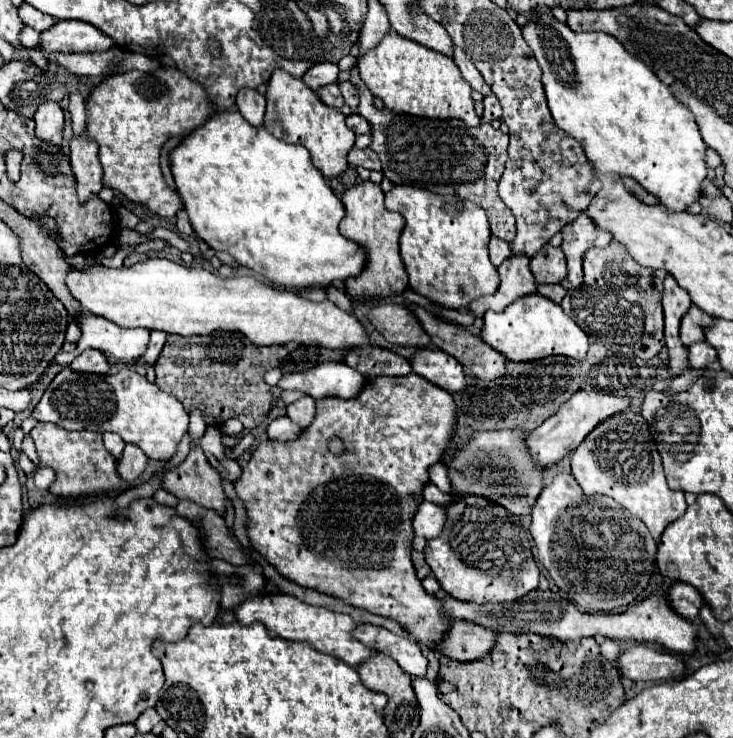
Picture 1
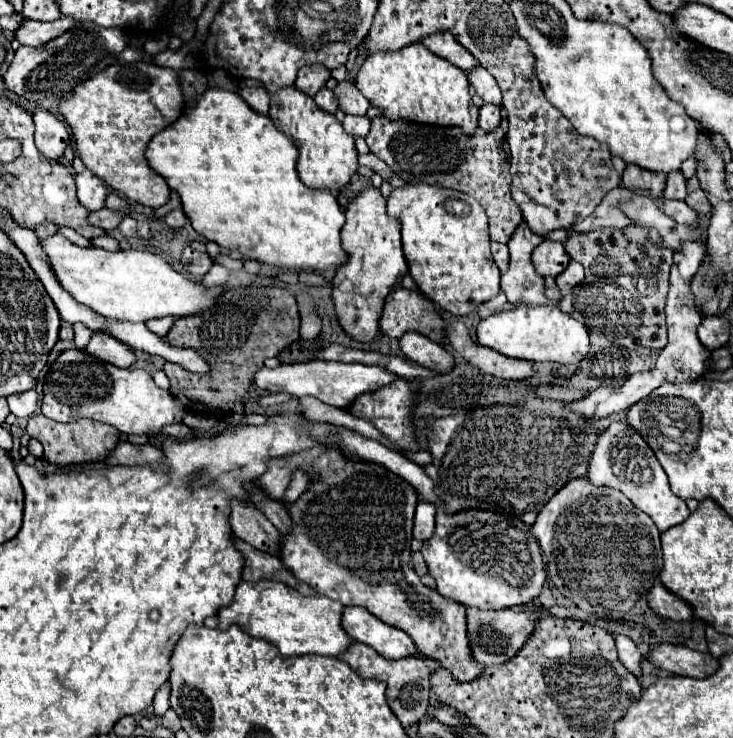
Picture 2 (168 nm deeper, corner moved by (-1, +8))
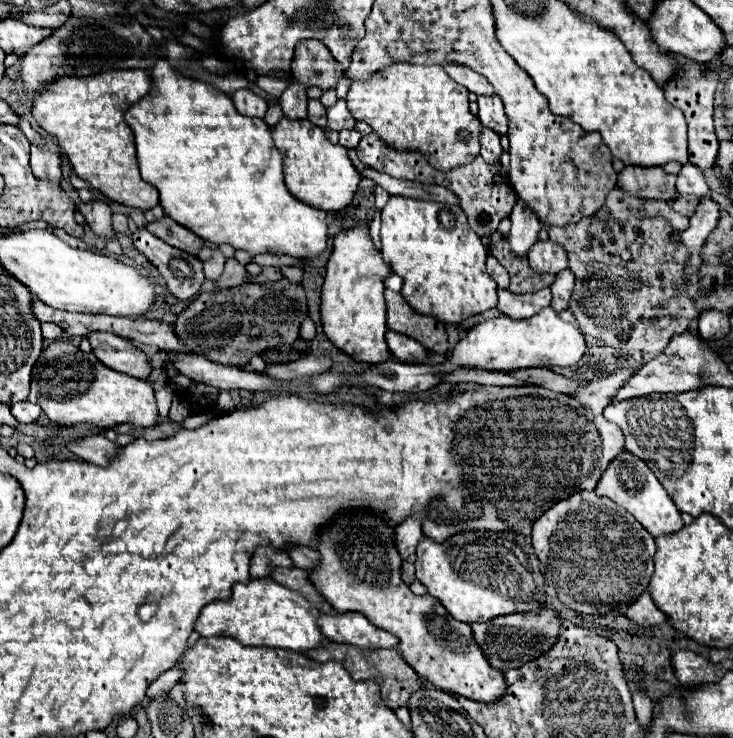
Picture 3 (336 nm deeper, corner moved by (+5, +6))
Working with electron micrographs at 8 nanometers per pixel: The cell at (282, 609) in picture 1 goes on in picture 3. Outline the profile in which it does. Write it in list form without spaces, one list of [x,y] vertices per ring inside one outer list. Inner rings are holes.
[[[250,580],[248,584],[236,584],[234,596],[226,602],[210,602],[202,608],[194,630],[202,638],[230,636],[246,646],[270,646],[294,652],[306,652],[316,648],[324,636],[316,626],[320,612],[302,594],[274,582],[274,580]]]

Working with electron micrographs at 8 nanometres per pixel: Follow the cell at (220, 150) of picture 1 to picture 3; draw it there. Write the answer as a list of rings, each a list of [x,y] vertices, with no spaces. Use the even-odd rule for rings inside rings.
[[[158,60],[150,76],[152,90],[124,112],[124,120],[136,138],[142,180],[160,192],[160,206],[166,216],[210,244],[232,244],[250,254],[272,252],[310,260],[324,252],[328,240],[326,212],[296,200],[288,192],[282,176],[282,154],[274,146],[266,122],[238,114],[224,92],[172,70],[166,60]]]

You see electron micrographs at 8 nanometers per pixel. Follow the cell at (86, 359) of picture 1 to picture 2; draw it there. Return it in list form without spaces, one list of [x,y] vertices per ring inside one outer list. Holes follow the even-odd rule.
[[[94,334],[86,346],[86,352],[118,368],[128,368],[136,360],[134,352],[128,346],[124,346],[122,342],[108,334]]]

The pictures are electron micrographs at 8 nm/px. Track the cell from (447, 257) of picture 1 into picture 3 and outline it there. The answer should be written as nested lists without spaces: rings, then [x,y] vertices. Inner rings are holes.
[[[390,196],[388,204],[386,204],[384,210],[382,210],[382,230],[380,230],[380,236],[382,236],[382,256],[384,256],[384,260],[388,262],[390,270],[392,270],[394,274],[398,274],[398,276],[404,280],[400,294],[402,294],[404,300],[406,300],[414,310],[418,310],[420,314],[424,314],[424,316],[430,314],[430,316],[434,316],[436,320],[444,322],[444,324],[460,324],[460,322],[464,322],[464,320],[470,318],[470,316],[482,314],[482,312],[486,312],[486,310],[490,310],[490,308],[496,308],[496,304],[498,304],[498,296],[496,296],[498,286],[494,284],[494,280],[488,276],[488,272],[486,272],[486,268],[484,268],[484,262],[486,262],[486,256],[488,256],[488,254],[486,254],[486,248],[484,248],[480,236],[470,228],[468,220],[466,220],[466,214],[462,212],[460,206],[448,206],[448,204],[428,202],[428,200],[410,200],[410,198],[404,198],[404,196]]]

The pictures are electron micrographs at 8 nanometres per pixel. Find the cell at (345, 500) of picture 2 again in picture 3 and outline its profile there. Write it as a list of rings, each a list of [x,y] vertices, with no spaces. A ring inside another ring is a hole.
[[[352,512],[336,518],[320,532],[320,566],[310,572],[312,584],[338,612],[360,612],[374,626],[398,636],[402,658],[432,686],[478,702],[500,700],[506,682],[500,670],[490,668],[482,656],[470,624],[454,620],[432,598],[416,596],[400,578],[402,558],[394,546],[394,526],[368,512]]]

